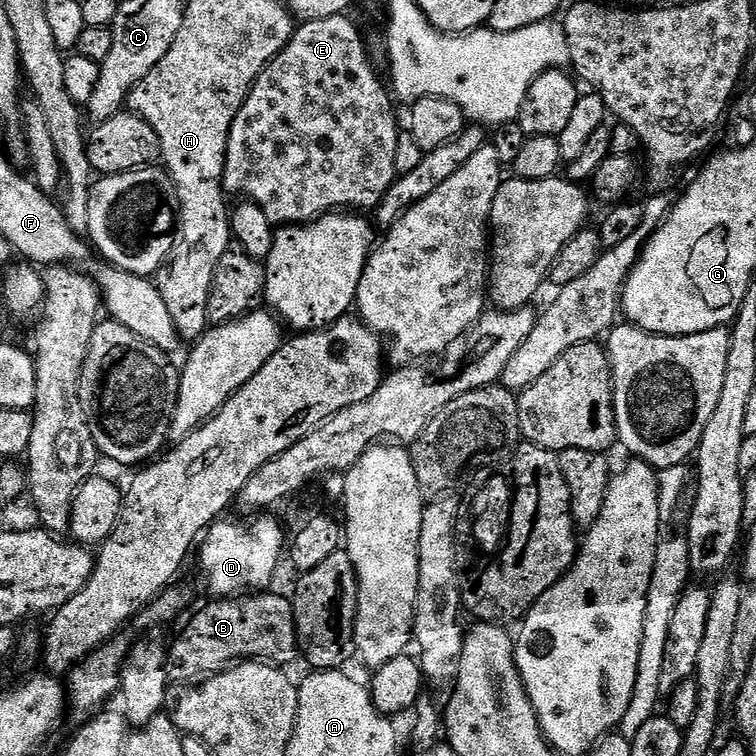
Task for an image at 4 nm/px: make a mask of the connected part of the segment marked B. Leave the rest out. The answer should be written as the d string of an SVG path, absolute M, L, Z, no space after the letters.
M265 590L259 594L245 594L235 598L216 598L208 604L181 632L168 652L168 678L173 685L192 686L210 676L226 671L241 662L271 662L277 666L288 666L298 656L296 638L296 610L291 599L275 596L275 591Z

